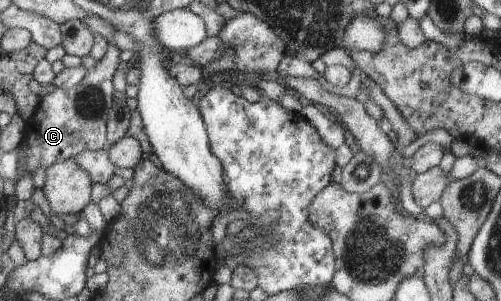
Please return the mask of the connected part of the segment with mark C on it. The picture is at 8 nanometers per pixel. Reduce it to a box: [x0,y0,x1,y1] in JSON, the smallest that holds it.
[16,43,121,176]

